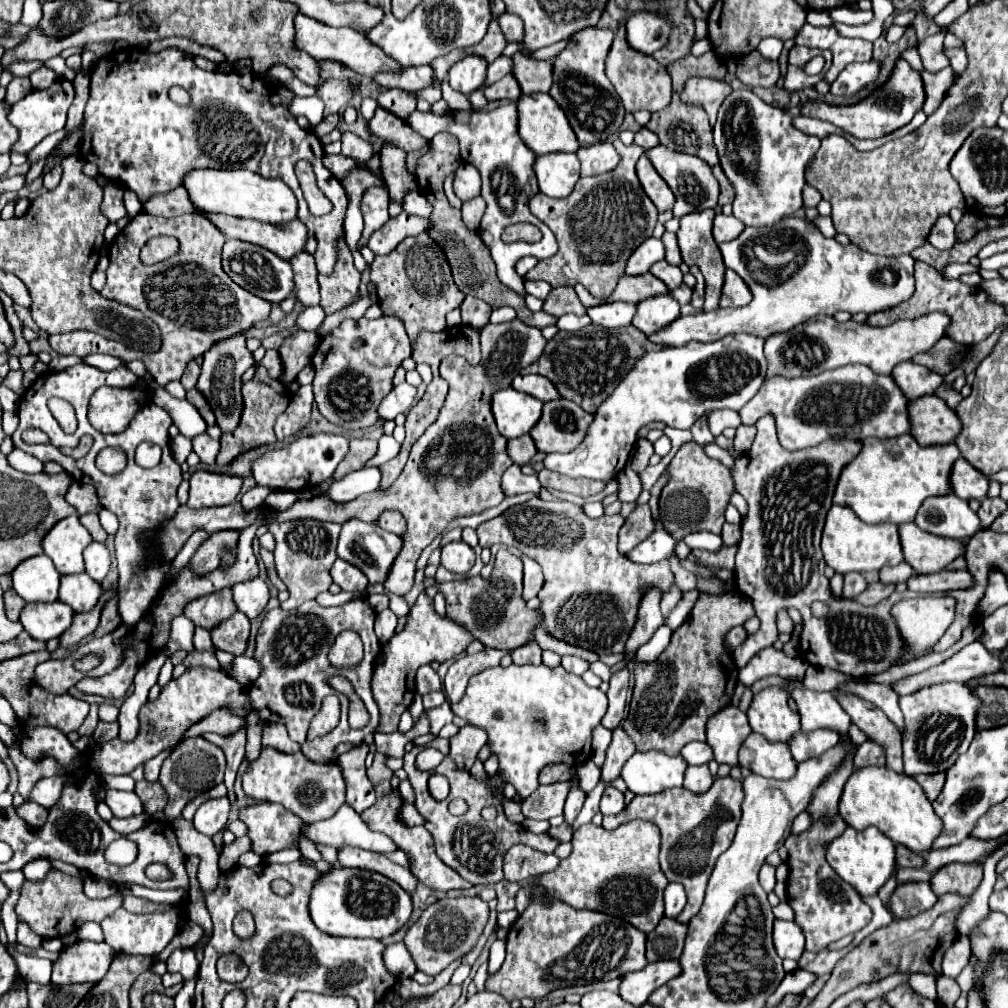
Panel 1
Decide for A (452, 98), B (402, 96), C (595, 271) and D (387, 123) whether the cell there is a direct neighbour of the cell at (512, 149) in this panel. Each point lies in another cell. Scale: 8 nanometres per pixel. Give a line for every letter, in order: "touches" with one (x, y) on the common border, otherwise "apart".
A: touches (458, 109)
B: touches (410, 112)
C: touches (545, 225)
D: touches (415, 130)

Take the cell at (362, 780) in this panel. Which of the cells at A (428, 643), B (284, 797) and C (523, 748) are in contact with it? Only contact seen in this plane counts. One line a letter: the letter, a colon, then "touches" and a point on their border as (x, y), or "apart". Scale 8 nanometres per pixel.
A: apart
B: touches (343, 781)
C: apart

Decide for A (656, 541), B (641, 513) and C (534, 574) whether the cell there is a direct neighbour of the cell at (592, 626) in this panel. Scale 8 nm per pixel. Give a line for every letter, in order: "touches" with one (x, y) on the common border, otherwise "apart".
A: touches (642, 563)
B: touches (617, 539)
C: touches (537, 563)

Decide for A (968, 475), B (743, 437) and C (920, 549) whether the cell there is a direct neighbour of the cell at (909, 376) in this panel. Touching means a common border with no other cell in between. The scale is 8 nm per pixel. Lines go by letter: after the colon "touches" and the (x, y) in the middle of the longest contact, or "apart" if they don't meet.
A: apart
B: apart
C: apart

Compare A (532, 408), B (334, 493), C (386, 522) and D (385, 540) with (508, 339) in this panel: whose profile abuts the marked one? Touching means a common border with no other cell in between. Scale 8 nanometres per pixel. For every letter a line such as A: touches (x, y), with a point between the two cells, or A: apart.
A: touches (493, 414)
B: touches (348, 501)
C: touches (400, 516)
D: touches (394, 559)

